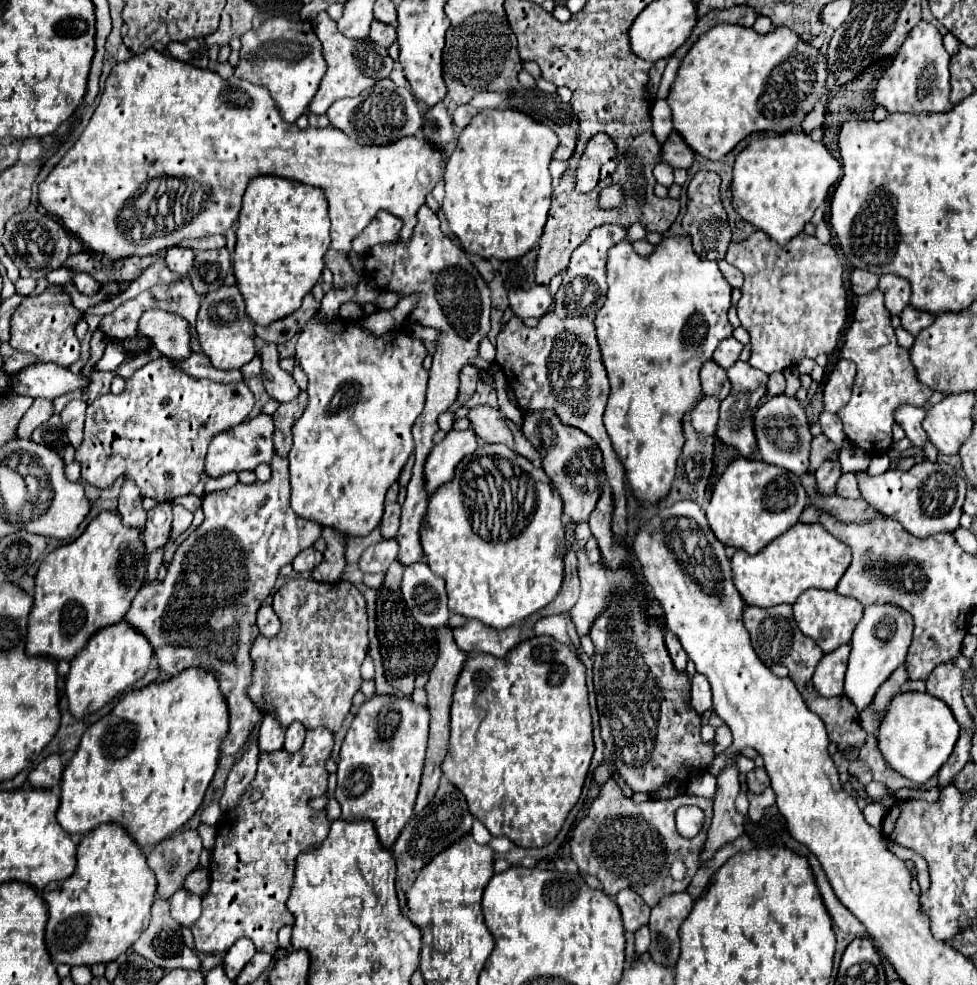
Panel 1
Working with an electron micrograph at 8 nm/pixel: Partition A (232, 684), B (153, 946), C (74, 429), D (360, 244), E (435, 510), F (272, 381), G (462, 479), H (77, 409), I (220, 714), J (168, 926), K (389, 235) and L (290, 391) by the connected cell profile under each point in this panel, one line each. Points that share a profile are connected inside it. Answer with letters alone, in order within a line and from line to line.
A
B J
C H
D K
E G
F L
I

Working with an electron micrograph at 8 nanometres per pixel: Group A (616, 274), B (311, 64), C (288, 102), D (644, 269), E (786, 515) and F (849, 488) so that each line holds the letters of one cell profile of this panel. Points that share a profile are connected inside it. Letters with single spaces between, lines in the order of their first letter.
A D
B C
E
F

